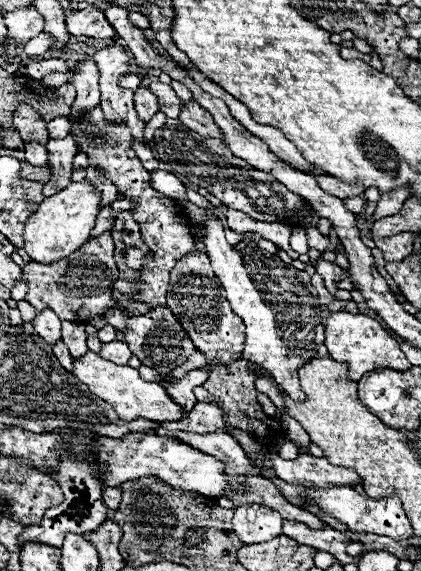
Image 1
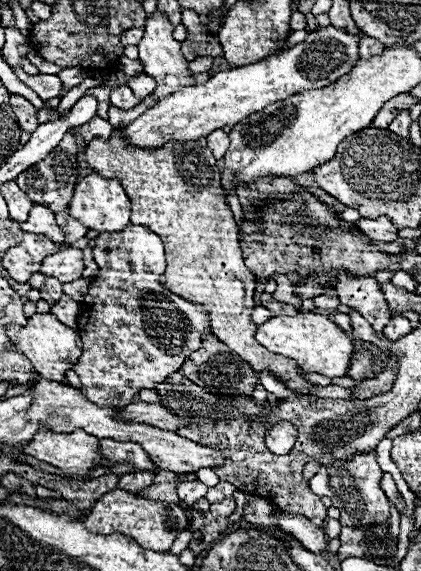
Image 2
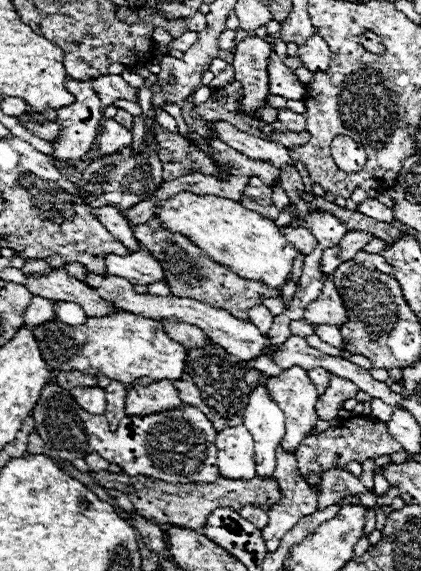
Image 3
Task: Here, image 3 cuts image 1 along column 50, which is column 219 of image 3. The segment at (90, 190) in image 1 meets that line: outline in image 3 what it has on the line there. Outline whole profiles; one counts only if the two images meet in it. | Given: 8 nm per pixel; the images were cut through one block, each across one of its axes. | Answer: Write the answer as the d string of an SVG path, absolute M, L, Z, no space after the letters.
M178 192L164 204L158 204L154 216L158 218L162 228L180 232L198 248L202 248L212 260L228 266L238 276L246 280L262 280L264 284L278 290L288 280L292 272L292 260L298 256L296 248L284 238L284 234L272 220L244 208L230 198Z

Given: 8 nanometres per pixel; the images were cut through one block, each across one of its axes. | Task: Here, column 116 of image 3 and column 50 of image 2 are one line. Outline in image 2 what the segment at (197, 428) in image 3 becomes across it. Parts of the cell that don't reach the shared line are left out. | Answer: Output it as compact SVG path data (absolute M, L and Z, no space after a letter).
M40 428L24 452L40 462L56 466L66 476L88 476L94 468L104 464L98 438L82 430L62 434Z

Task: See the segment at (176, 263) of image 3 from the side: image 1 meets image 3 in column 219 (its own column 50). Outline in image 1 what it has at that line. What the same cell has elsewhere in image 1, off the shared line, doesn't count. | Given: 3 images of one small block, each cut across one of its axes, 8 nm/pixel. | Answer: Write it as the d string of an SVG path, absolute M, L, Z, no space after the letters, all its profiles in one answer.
M112 236L90 238L82 248L78 248L68 258L56 260L52 264L28 262L22 272L28 284L26 302L30 302L36 310L52 308L62 320L86 320L88 316L102 316L108 308L112 308L112 288L118 276L116 262L112 258L114 244Z

